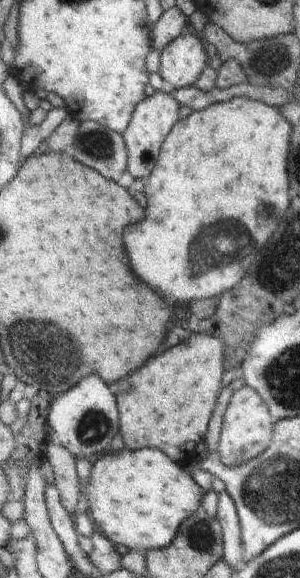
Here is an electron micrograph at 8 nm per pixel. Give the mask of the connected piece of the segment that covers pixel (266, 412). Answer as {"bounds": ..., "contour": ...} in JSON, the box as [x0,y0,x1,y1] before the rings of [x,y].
{"bounds":[217,385,275,467],"contour":[[[243,385],[234,391],[228,403],[221,435],[217,446],[220,461],[226,467],[236,467],[246,462],[253,461],[270,448],[273,438],[273,426],[275,421],[270,415],[269,404],[265,402],[255,389]]]}

